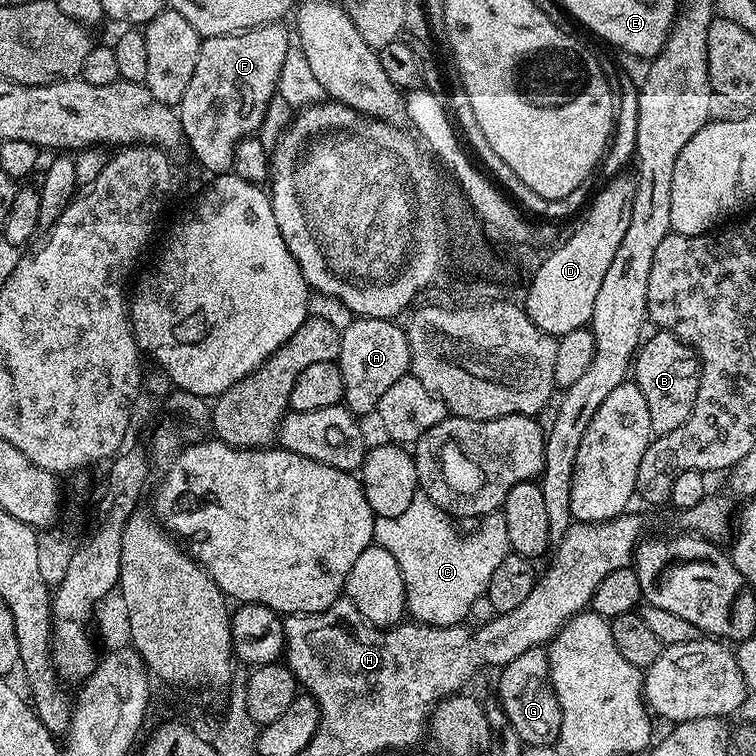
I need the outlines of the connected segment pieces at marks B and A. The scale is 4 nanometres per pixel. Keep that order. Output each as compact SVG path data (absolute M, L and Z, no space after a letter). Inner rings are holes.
M663 330L653 333L641 343L634 357L634 383L642 390L642 398L646 398L652 435L657 437L670 434L670 430L678 430L678 426L690 418L690 410L694 410L694 402L698 398L700 357L674 334Z
M357 316L340 334L339 365L342 370L344 387L344 407L352 411L353 416L375 413L378 398L398 382L398 378L409 375L412 367L410 342L407 331L396 325L395 319L383 320L369 316Z

